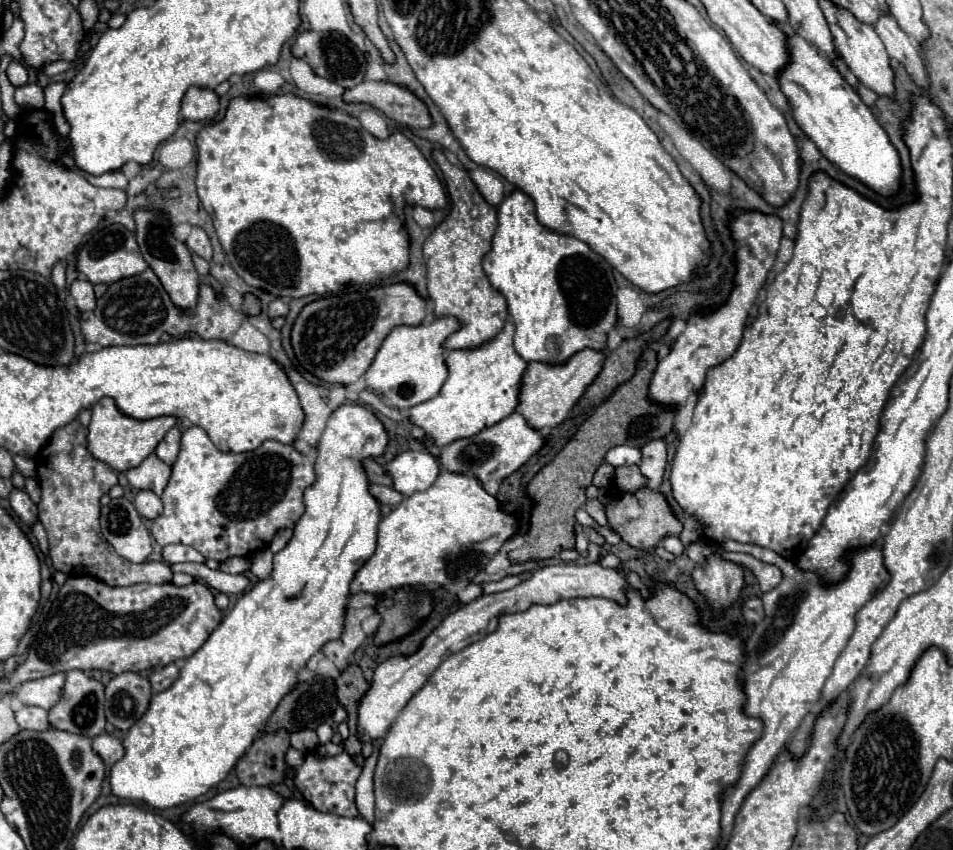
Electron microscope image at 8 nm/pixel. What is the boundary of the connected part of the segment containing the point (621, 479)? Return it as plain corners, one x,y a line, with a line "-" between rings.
618,466
614,478
614,488
618,492
638,492
638,488
646,488
648,482
638,466

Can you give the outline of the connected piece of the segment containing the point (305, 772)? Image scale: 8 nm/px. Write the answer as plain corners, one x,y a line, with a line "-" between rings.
346,752
324,760
320,760
316,754
308,754
304,764
296,768
294,784
316,810
338,814
338,816
358,816
358,810
354,806
354,784
360,772
362,768
356,766
352,756
348,756

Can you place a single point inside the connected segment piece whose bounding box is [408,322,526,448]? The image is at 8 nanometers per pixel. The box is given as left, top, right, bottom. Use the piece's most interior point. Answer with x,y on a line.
482,387

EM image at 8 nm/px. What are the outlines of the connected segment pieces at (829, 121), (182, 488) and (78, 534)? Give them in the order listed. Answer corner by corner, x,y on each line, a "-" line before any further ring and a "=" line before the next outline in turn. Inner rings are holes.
790,36
788,48
792,60
782,70
778,82
792,104
792,116
802,132
844,174
860,180
880,196
896,196
902,190
900,156
872,110
812,44
806,44
800,36
=
192,426
182,434
180,454
172,464
170,482
162,492
164,510
156,520
152,520
150,532
160,546
174,542
188,544
202,552
202,556
218,562
232,556
250,556
268,548
272,536
280,528
292,528
298,522
304,514
304,490
310,488
314,480
314,462
310,466
310,456
300,454
292,444
266,440
250,452
220,452
202,428
=
74,420
68,426
58,428
50,442
34,458
36,478
42,488
38,518
48,534
54,570
60,570
68,576
94,576
110,586
172,582
172,570
166,562
128,562
118,556
100,534
100,498
118,484
118,476
108,464
90,456
86,448
86,434
88,430

